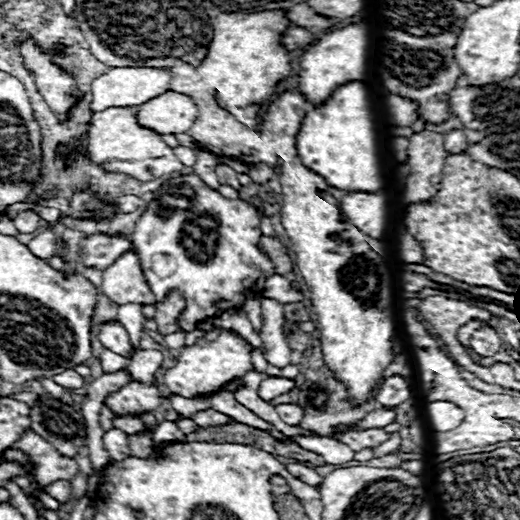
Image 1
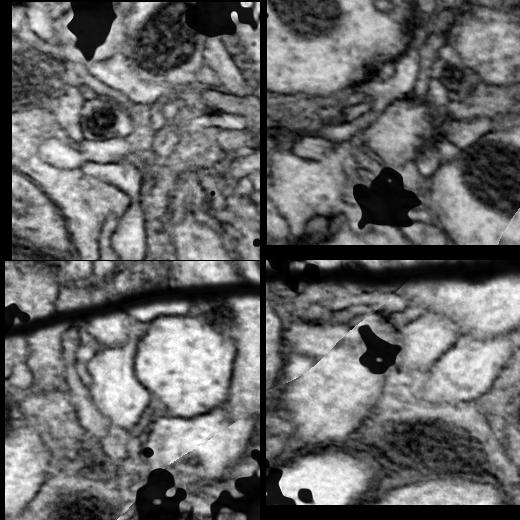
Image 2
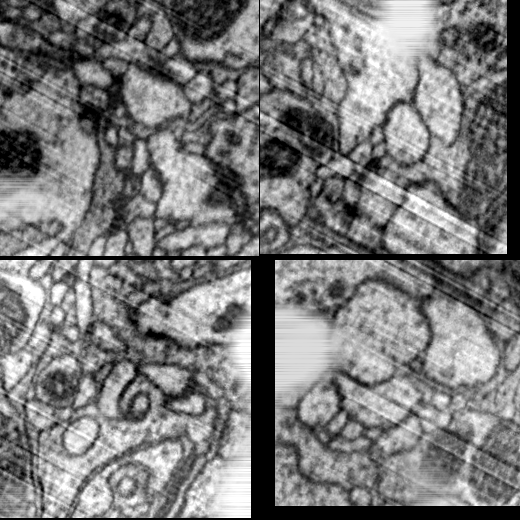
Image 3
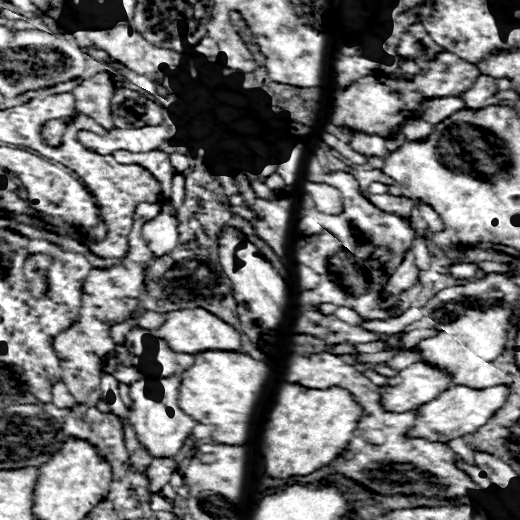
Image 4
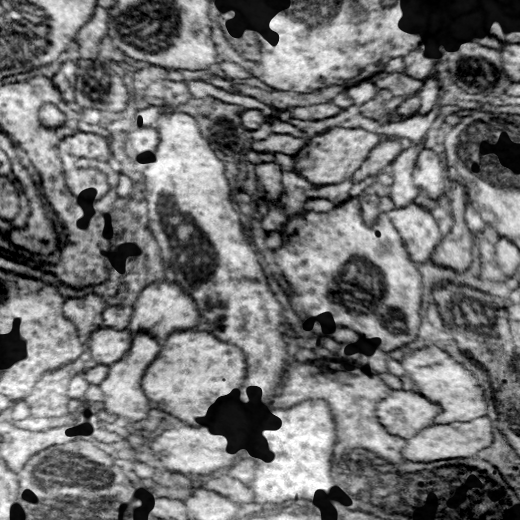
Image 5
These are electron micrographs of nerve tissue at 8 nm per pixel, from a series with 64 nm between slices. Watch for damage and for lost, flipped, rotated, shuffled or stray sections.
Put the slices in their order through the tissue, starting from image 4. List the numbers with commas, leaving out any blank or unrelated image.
4, 2, 3, 1, 5

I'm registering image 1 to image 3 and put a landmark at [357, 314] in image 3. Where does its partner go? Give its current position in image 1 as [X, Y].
[337, 163]

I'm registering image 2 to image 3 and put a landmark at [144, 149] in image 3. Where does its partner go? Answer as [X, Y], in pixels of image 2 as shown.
[342, 134]

